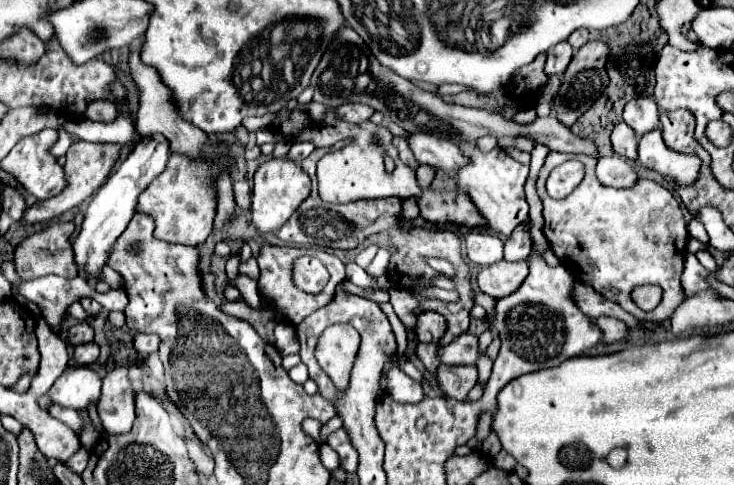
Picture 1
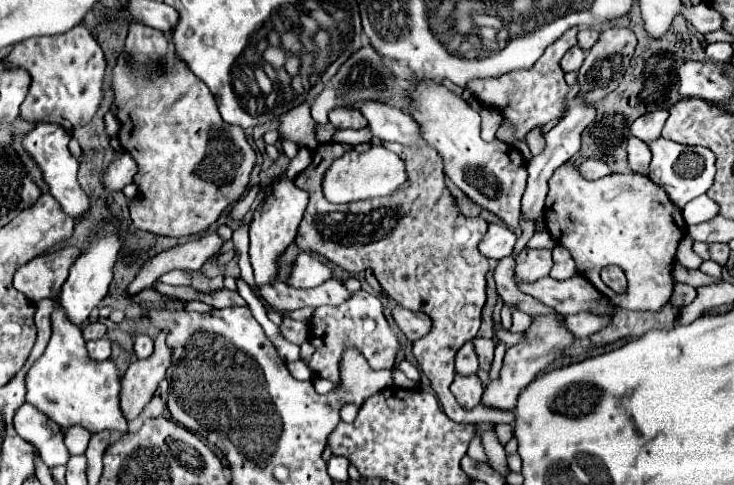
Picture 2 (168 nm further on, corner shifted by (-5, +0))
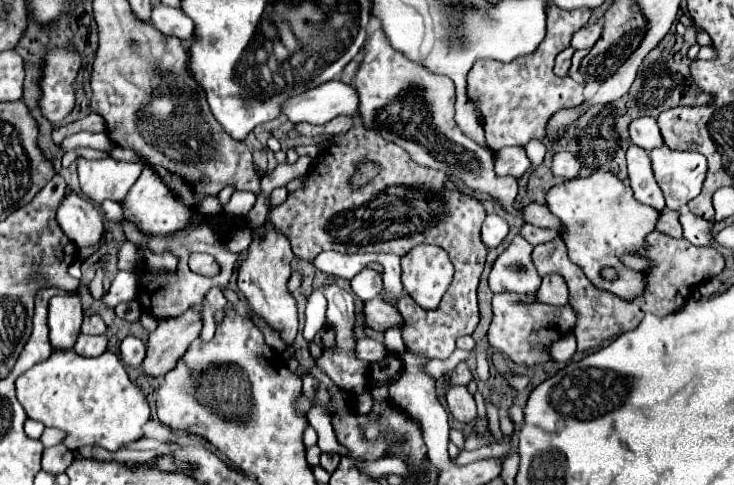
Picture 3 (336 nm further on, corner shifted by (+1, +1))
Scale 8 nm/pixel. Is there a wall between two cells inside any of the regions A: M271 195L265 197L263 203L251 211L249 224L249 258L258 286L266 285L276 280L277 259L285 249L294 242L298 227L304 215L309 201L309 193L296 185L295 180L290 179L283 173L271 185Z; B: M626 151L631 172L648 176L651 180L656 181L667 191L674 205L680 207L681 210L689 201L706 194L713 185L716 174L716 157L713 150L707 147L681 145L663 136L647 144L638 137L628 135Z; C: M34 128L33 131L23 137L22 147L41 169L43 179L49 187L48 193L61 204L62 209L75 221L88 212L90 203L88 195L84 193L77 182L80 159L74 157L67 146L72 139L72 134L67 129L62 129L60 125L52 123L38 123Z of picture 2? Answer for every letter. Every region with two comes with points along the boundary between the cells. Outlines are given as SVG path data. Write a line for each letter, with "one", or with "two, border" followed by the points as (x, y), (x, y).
A: one
B: two, border (648, 144), (648, 149), (651, 153), (648, 175)
C: one

